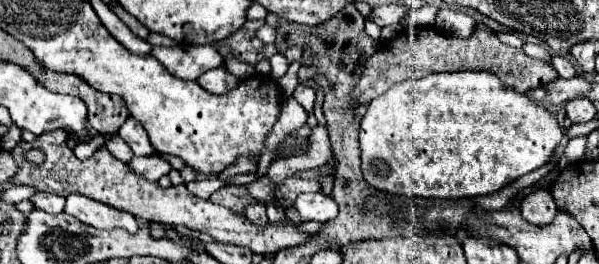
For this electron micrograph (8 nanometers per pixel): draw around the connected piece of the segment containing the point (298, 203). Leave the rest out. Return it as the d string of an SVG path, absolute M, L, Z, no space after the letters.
M315 192L315 194L301 194L295 200L295 210L299 212L303 222L327 222L331 218L337 216L339 208L335 204L333 198L325 196L323 192Z

